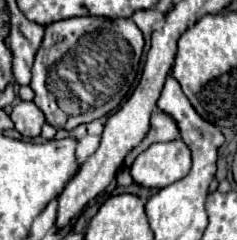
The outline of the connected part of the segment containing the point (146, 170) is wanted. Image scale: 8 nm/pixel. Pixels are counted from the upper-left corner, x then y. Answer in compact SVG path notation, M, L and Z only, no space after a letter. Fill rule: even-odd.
M183 140L149 146L131 166L131 176L145 188L165 188L189 174L191 152Z

